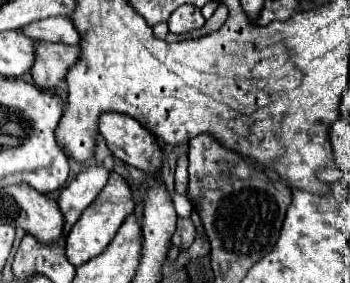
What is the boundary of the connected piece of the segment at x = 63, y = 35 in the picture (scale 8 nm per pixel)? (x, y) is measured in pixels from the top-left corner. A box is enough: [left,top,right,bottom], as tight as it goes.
[21,16,81,44]

